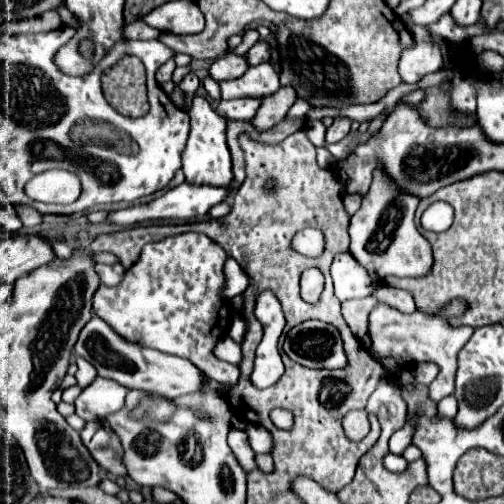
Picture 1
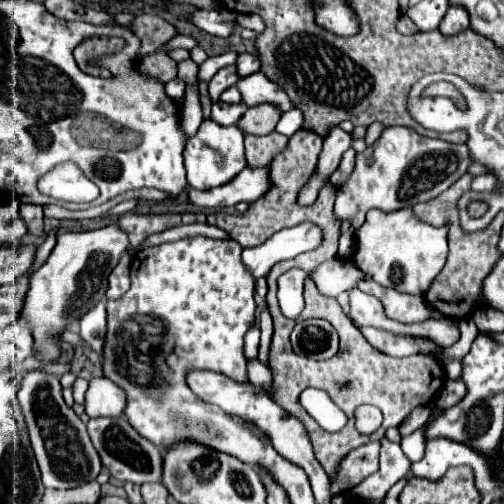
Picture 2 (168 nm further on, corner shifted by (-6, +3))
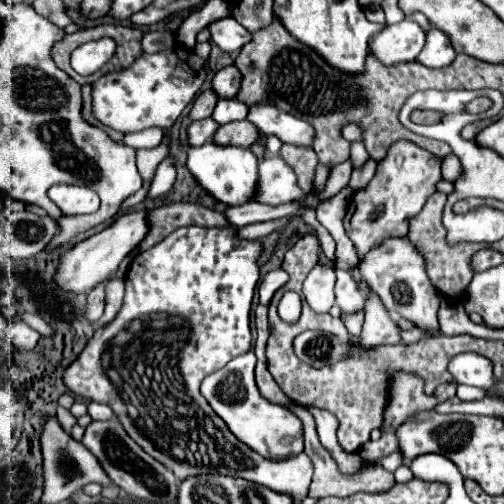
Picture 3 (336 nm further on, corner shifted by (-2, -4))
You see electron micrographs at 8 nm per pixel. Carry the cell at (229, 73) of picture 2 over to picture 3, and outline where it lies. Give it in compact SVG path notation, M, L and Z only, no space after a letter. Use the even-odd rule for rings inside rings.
M210 90L200 92L200 94L196 96L196 100L194 100L190 112L188 112L188 118L190 118L190 120L204 120L204 118L210 118L216 102L218 102L218 98L214 96L214 92L210 92Z

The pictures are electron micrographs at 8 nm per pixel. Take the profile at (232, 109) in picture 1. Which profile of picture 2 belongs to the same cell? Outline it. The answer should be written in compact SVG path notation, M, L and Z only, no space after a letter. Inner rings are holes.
M216 101L212 105L212 115L210 119L218 121L220 125L238 125L238 121L242 119L242 115L248 111L248 107L244 103L224 103L224 101Z

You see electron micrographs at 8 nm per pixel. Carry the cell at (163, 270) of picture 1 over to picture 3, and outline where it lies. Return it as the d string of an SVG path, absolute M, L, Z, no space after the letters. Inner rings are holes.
M184 226L174 230L172 234L168 234L160 244L156 244L154 248L140 252L138 256L134 256L128 276L126 276L126 298L124 298L124 306L120 310L120 314L116 316L116 320L112 320L110 324L106 324L106 328L100 328L94 332L94 336L88 340L88 344L84 346L84 350L80 352L80 356L64 370L64 384L66 388L74 394L80 396L84 400L90 402L102 402L108 404L114 414L118 416L122 428L128 432L128 436L144 450L148 452L152 458L156 458L160 464L164 464L168 470L174 472L174 476L178 478L178 482L190 478L190 476L200 476L200 474L220 474L220 476L232 476L232 478L244 478L250 480L254 484L262 484L266 488L274 488L276 492L286 492L290 496L294 496L294 500L302 502L308 494L308 486L314 474L314 466L312 460L306 456L306 452L288 458L288 460L266 460L260 454L256 454L252 448L248 448L246 444L242 444L228 428L226 424L222 424L222 418L218 414L212 412L212 408L206 404L206 400L200 396L198 386L194 386L192 382L202 382L210 372L224 368L232 358L246 354L250 350L250 342L252 342L252 334L250 334L250 306L252 306L252 296L254 296L254 288L258 284L260 278L260 266L258 266L258 258L262 254L262 244L254 242L254 240L242 240L238 238L238 228L234 226L224 226L224 228L202 228L202 226Z

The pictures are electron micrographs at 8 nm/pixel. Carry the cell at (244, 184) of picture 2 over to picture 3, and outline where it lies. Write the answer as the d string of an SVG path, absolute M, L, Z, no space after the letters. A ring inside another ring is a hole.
M282 156L264 158L260 160L260 178L258 178L258 196L256 202L262 204L288 204L296 202L304 196L302 188L298 186L294 170L282 160Z

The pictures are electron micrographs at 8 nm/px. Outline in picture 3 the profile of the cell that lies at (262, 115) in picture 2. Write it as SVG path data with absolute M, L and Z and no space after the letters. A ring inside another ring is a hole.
M248 120L242 122L230 122L216 130L212 142L218 146L240 146L250 148L258 140L258 130Z

